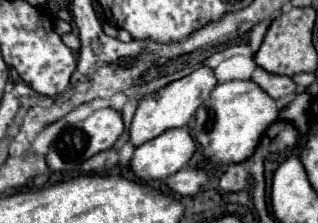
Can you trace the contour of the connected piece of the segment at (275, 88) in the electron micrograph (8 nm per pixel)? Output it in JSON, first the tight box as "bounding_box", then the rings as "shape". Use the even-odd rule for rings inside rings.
{"bounding_box":[251,67,297,99],"shape":[[[257,67],[253,77],[251,77],[263,91],[267,91],[273,99],[289,99],[295,95],[297,85],[291,77],[287,75],[273,75],[265,71],[263,67]]]}

